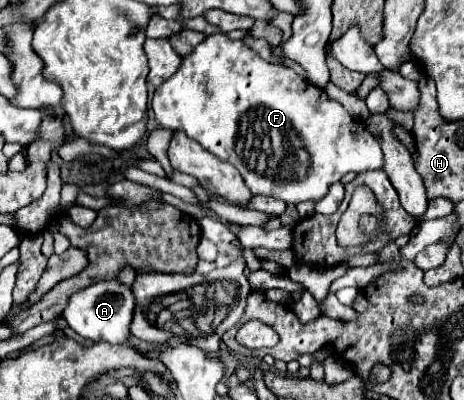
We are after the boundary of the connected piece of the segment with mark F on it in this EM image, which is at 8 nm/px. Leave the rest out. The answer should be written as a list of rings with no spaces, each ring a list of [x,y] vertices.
[[[217,33],[217,35],[209,35],[201,45],[195,47],[195,51],[187,57],[183,57],[183,65],[177,69],[175,77],[167,79],[163,85],[159,85],[159,89],[155,91],[153,95],[153,111],[155,111],[155,119],[161,127],[165,129],[171,129],[171,131],[185,131],[189,139],[197,141],[203,145],[203,149],[207,149],[209,153],[217,155],[219,159],[235,165],[247,187],[251,189],[253,195],[269,195],[269,197],[275,197],[275,199],[281,199],[285,203],[301,203],[301,201],[319,201],[327,195],[329,187],[333,183],[337,183],[345,173],[349,171],[355,171],[355,173],[363,173],[363,171],[371,171],[371,169],[383,169],[383,151],[381,151],[381,145],[379,141],[367,131],[365,125],[359,125],[347,111],[341,103],[337,103],[335,99],[331,99],[323,89],[311,85],[311,83],[305,83],[293,69],[289,67],[281,67],[281,65],[273,65],[265,59],[261,59],[253,49],[249,49],[243,41],[231,41],[225,33]]]

